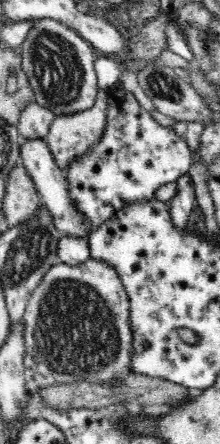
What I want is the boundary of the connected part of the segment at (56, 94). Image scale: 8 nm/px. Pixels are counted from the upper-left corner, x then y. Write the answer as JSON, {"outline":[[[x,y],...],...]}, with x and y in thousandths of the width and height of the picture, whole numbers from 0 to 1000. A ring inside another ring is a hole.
{"outline":[[[186,41],[136,68],[100,104],[100,158],[127,173],[155,205],[150,230],[245,255],[245,261],[345,257],[418,243],[459,194],[427,158],[441,119],[400,92],[364,83],[336,65],[236,41]]]}

